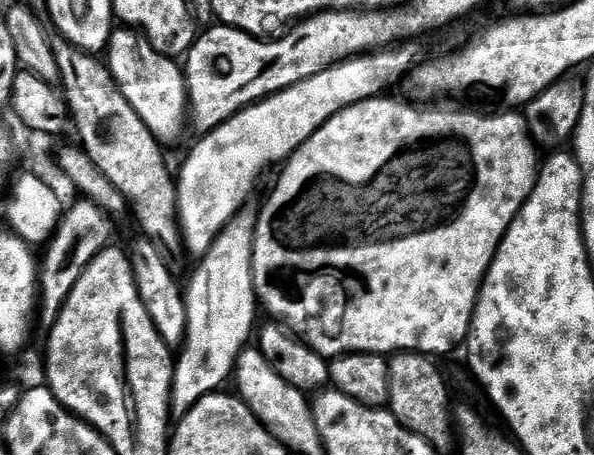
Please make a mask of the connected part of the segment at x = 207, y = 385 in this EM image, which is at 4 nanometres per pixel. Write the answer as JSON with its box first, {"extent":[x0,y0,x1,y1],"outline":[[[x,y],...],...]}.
{"extent":[175,215,259,415],"outline":[[[256,215],[232,217],[218,234],[185,292],[188,330],[175,362],[175,410],[185,415],[203,397],[216,393],[236,369],[236,361],[255,326],[259,301],[254,290]]]}

